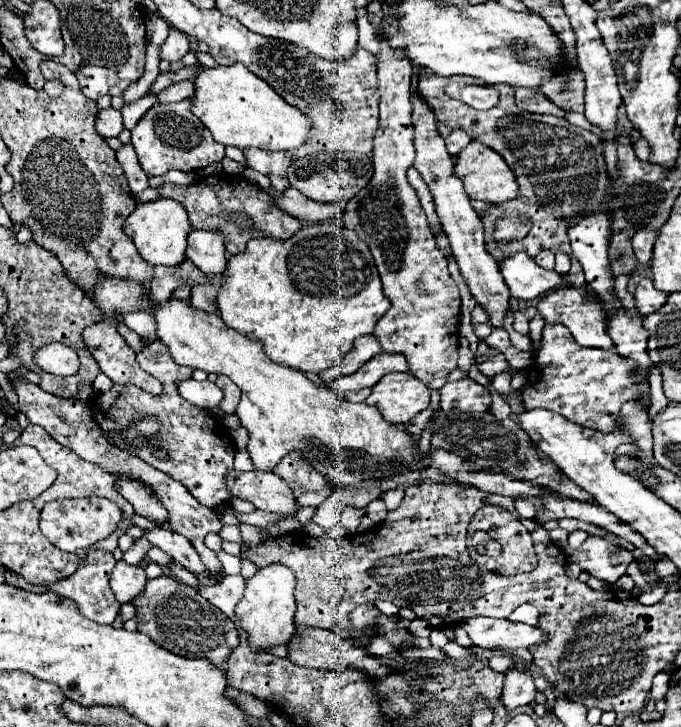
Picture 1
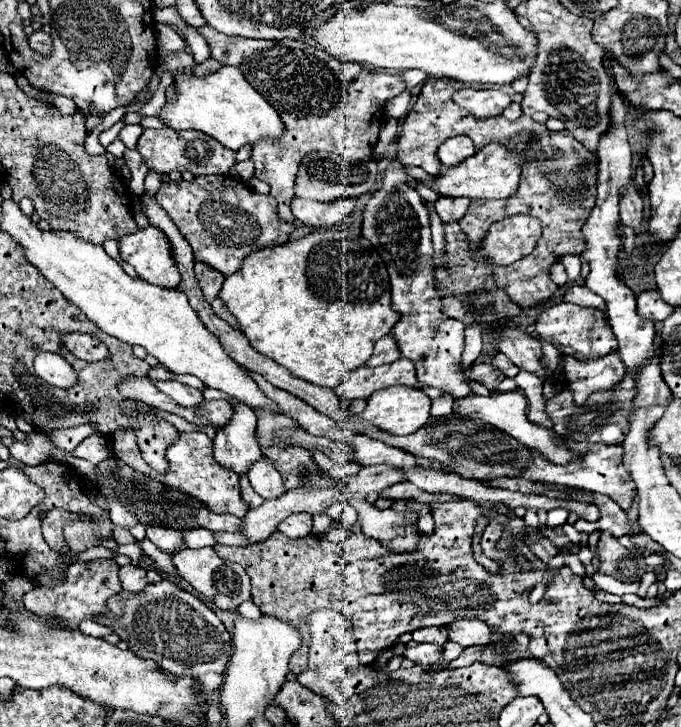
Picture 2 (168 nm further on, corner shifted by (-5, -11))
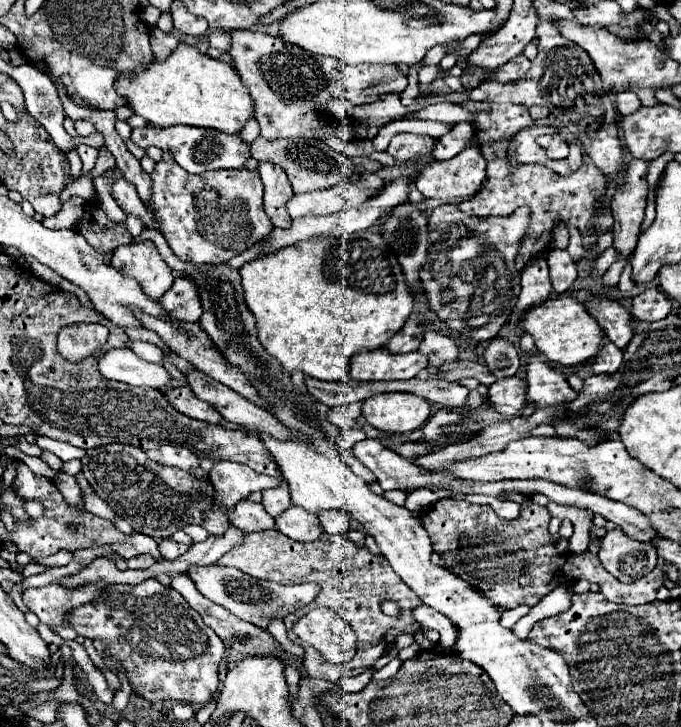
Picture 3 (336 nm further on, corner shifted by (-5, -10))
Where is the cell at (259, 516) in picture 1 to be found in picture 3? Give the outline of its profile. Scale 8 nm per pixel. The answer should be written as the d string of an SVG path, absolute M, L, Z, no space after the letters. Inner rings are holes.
M103 445L85 451L83 475L95 493L117 511L137 533L153 539L171 537L177 529L201 523L201 511L213 503L213 485L207 479L199 479L179 467L167 467L155 463L147 453L133 445Z

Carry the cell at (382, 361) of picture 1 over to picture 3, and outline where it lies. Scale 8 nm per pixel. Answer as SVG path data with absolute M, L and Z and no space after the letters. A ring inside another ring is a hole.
M379 229L285 247L275 255L245 263L241 279L247 307L257 319L261 345L289 373L303 371L321 381L341 381L349 377L351 361L351 377L357 381L392 381L411 379L427 367L427 357L417 351L395 355L379 347L405 325L415 305L399 259Z

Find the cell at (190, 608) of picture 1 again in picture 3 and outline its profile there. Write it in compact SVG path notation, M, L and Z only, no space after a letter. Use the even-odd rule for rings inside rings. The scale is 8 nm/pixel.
M147 579L147 581L139 583L139 585L109 585L109 587L103 589L103 595L101 595L99 599L95 599L95 603L85 603L83 607L75 607L75 611L71 611L71 615L67 615L67 623L71 623L71 627L75 627L77 635L81 635L81 637L85 637L85 639L99 639L99 641L103 641L103 645L105 645L105 657L103 657L103 661L105 661L105 665L109 667L109 671L115 673L117 667L123 667L123 671L125 671L125 675L127 675L127 679L129 679L129 683L131 683L133 693L139 695L139 697L143 697L143 699L149 701L149 703L169 699L169 701L201 703L201 705L205 705L205 703L217 693L217 687L219 687L219 675L217 675L217 671L219 671L219 661L223 659L223 653L225 653L223 641L215 635L215 631L211 631L211 629L197 617L195 609L191 609L189 603L187 603L175 589L165 587L165 585L161 585L159 581L155 581L155 579Z

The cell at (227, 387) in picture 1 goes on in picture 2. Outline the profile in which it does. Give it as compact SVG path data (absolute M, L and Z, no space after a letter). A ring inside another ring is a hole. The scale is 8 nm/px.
M231 402L233 418L225 424L223 430L217 432L213 454L219 464L231 468L237 474L245 474L249 466L263 456L257 440L255 440L255 426L257 416L255 412L245 406L243 402Z

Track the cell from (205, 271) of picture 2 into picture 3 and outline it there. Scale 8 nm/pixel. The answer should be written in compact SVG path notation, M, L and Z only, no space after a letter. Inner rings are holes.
M177 277L171 289L159 299L159 303L167 307L167 315L175 315L175 319L179 321L197 323L203 313L195 283L185 277Z

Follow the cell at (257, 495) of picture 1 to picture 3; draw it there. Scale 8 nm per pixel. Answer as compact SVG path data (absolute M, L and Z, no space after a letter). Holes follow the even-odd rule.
M295 505L283 511L275 519L275 525L283 535L287 535L289 539L297 539L297 541L317 541L323 535L317 515L303 511L301 507L295 507Z

